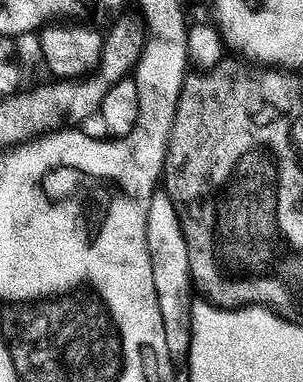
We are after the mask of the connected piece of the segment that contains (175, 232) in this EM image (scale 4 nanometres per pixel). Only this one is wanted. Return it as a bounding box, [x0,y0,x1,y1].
[147,189,195,365]

